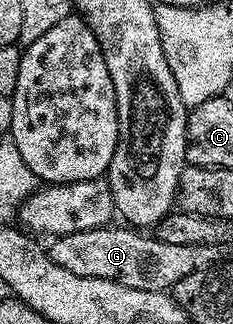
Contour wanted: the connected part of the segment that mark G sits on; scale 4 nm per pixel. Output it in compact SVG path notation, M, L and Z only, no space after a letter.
M132 227L112 228L82 230L57 236L51 242L53 245L47 246L48 254L54 263L58 263L58 267L66 267L66 271L74 271L74 275L110 279L126 283L126 287L138 287L142 291L171 290L178 279L186 279L186 275L205 268L213 260L214 249L210 245L166 243L155 235Z

